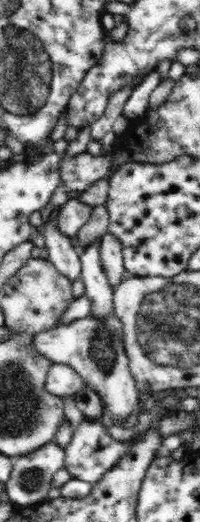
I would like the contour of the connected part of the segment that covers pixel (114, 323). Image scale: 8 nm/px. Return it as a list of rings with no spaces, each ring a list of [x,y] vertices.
[[[114,311],[108,317],[76,319],[68,325],[56,325],[52,329],[32,336],[32,350],[53,364],[70,366],[83,379],[85,385],[93,389],[108,409],[108,413],[117,421],[122,421],[134,413],[138,406],[138,395],[128,356],[122,343],[122,322]]]

